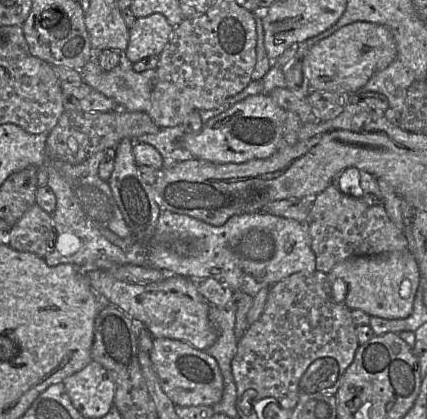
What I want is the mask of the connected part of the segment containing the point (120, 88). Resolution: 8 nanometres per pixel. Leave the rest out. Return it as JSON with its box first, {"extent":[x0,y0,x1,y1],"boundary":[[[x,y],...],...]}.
{"extent":[79,53,156,112],"boundary":[[[98,53],[79,71],[82,81],[104,96],[115,100],[122,110],[146,112],[150,106],[156,70],[136,72],[127,65],[117,65],[110,71],[101,69]]]}

